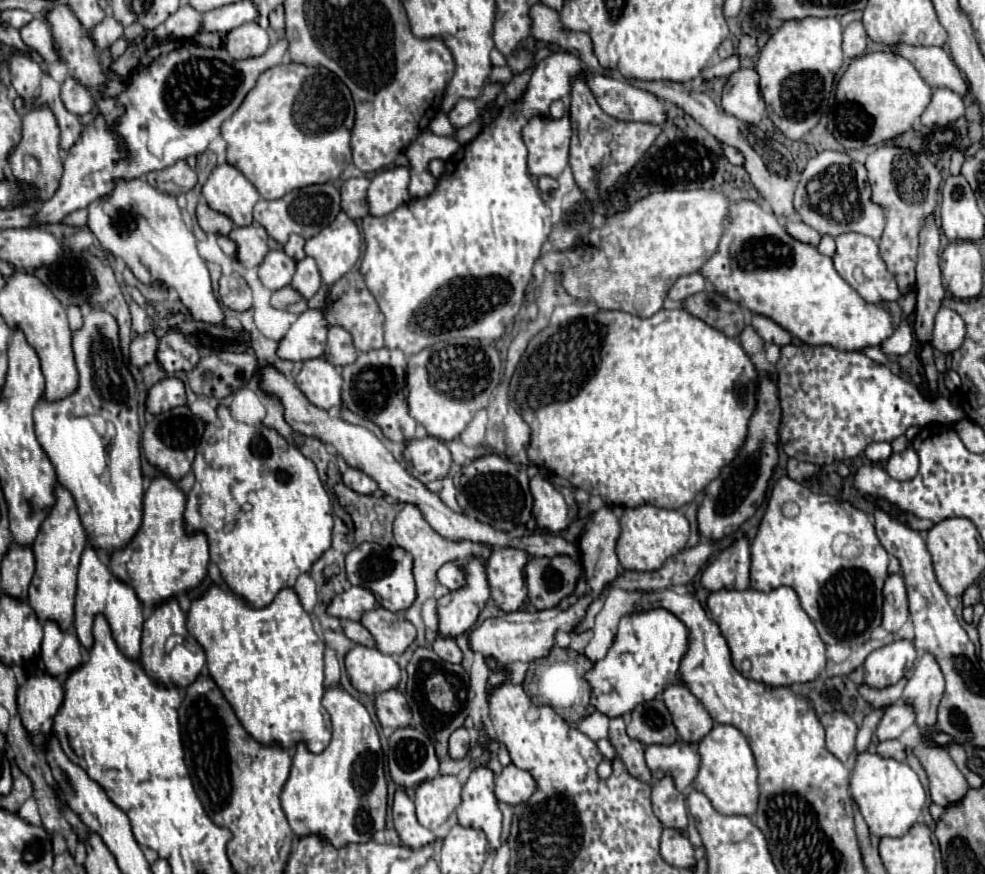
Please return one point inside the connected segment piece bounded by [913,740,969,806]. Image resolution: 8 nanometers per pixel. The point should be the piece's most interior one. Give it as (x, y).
(946, 784)

